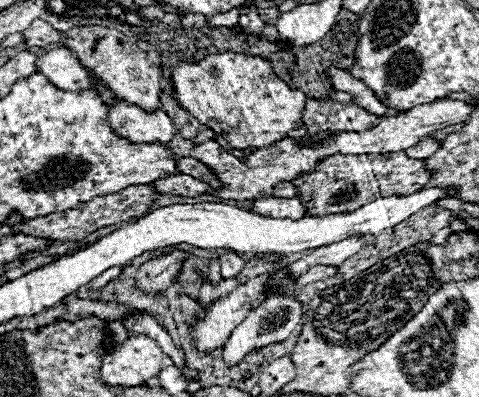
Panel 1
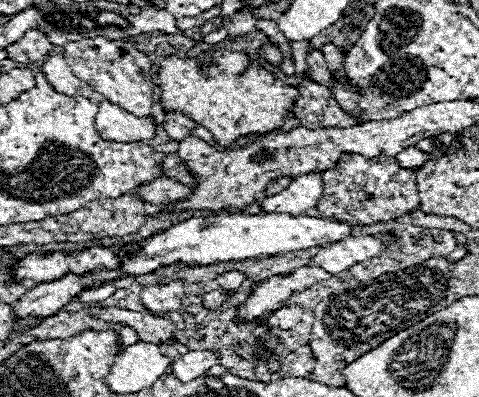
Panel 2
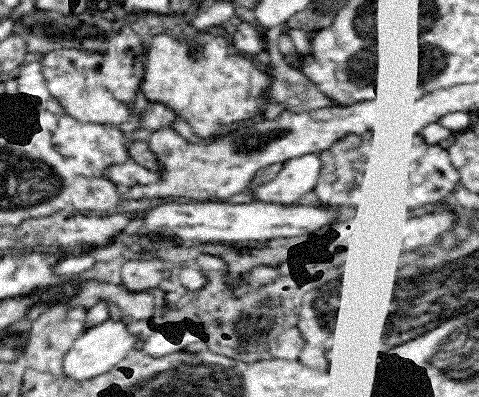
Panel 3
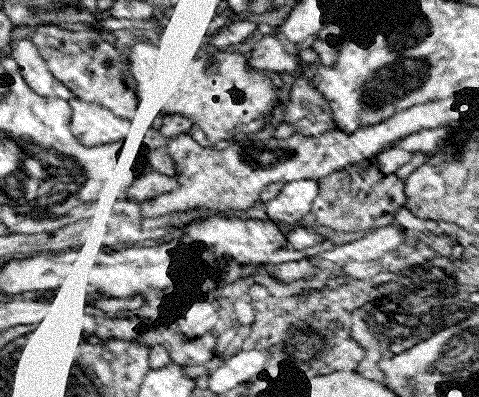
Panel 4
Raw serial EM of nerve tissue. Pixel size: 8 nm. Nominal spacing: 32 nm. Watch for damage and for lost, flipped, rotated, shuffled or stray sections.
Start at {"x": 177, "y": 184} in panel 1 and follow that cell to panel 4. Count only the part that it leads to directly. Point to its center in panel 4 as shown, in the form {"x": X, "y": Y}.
{"x": 144, "y": 189}

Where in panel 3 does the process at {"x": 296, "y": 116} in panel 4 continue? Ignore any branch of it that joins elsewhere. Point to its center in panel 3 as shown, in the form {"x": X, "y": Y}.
{"x": 296, "y": 91}

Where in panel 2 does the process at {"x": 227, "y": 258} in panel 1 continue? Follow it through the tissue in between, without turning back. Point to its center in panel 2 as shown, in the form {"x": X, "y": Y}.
{"x": 232, "y": 280}

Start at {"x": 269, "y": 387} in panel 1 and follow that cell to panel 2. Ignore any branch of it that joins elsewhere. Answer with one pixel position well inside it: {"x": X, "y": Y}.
{"x": 301, "y": 363}

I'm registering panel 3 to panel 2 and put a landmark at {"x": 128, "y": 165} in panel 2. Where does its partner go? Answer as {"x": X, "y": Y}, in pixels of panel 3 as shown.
{"x": 98, "y": 147}

